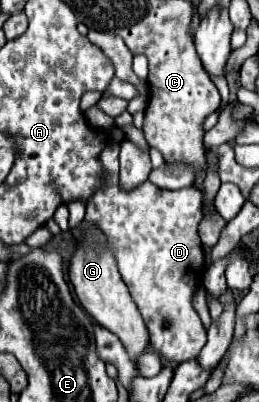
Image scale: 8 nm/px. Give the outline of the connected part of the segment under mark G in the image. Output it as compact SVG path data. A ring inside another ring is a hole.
M94 233L86 239L86 245L74 253L68 273L70 273L70 283L74 285L76 297L78 297L80 305L86 309L86 313L96 323L100 323L102 327L112 331L126 347L126 353L130 355L130 359L136 363L136 359L140 359L140 355L150 345L150 337L148 337L146 325L142 323L142 317L138 315L138 309L134 307L134 301L130 299L126 283L122 283L114 257L104 247L102 235Z

